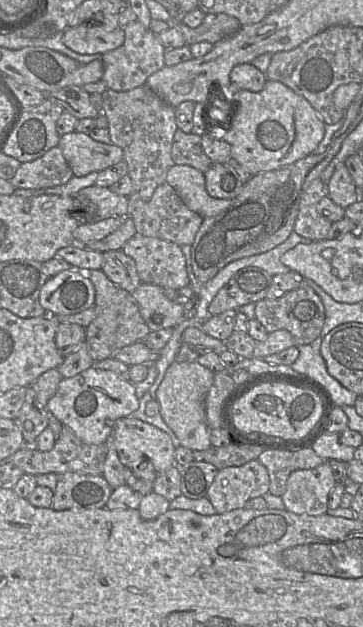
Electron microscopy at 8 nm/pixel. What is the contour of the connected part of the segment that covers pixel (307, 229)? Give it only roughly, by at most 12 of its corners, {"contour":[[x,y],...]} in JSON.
{"contour":[[313,180],[302,192],[293,231],[325,240],[332,222],[317,211],[328,183]]}

